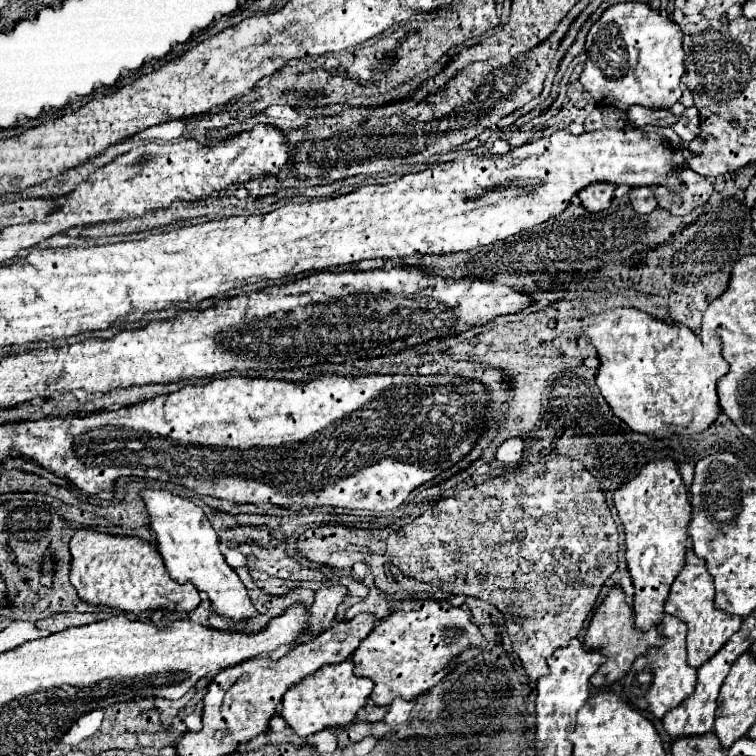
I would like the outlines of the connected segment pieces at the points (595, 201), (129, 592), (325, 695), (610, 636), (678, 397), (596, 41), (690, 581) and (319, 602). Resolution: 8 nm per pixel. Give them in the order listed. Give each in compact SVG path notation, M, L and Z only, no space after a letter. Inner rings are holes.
M596 182L592 186L586 186L578 192L580 196L580 202L592 210L592 212L602 212L610 206L610 200L614 196L614 190L616 186L612 186L610 182Z
M78 528L70 538L70 554L70 582L78 596L90 604L106 604L136 616L150 608L190 612L200 604L200 592L192 586L192 582L174 582L156 546L138 536L114 536L96 532L92 528Z
M350 660L340 662L340 666L322 666L314 674L306 676L302 682L290 686L282 698L282 712L280 716L288 722L288 726L298 736L316 734L328 726L344 726L350 724L356 712L366 704L374 682L368 678L354 676L354 664Z
M620 586L610 588L610 592L602 600L602 604L596 608L596 612L594 612L592 620L590 620L590 626L586 630L586 636L584 636L584 644L588 648L600 648L602 654L606 656L606 662L596 670L596 674L590 678L590 682L594 686L606 686L606 684L616 682L618 678L622 678L630 670L636 656L646 654L648 644L656 646L658 642L664 642L664 636L660 634L660 628L652 626L648 632L638 630L636 624L634 624L632 606L630 606L624 590Z
M612 308L600 314L588 314L580 320L600 360L596 384L630 430L656 438L666 434L696 434L706 430L718 416L720 404L716 382L728 372L720 356L720 344L704 344L684 324L664 322L638 308Z
M618 2L618 4L612 4L612 6L608 6L606 10L604 10L604 14L592 24L592 28L590 28L590 32L588 32L588 36L586 36L586 54L588 54L588 60L586 60L586 64L584 64L584 70L582 70L582 74L580 74L580 82L582 82L582 86L584 86L584 90L588 90L590 94L592 94L592 98L600 104L600 106L616 106L616 108L620 108L620 110L628 110L628 106L632 106L632 104L642 104L642 106L646 106L646 108L670 108L674 102L678 102L678 98L682 96L682 82L680 82L680 78L682 78L682 74L684 74L684 58L686 58L686 54L684 54L684 48L682 48L682 30L680 30L680 26L672 20L672 16L662 16L660 12L656 12L656 10L652 10L648 4L644 4L644 2Z
M690 548L686 552L686 564L682 566L678 578L674 580L668 600L666 600L666 612L680 618L688 626L688 662L690 666L698 668L704 664L708 658L712 658L728 640L734 632L738 632L742 618L734 614L726 614L724 610L718 610L714 604L714 582L712 576L706 570L706 562L700 560L694 550Z
M330 586L330 588L320 588L316 592L316 600L312 604L312 622L310 622L310 634L316 636L320 632L324 632L328 626L332 626L334 616L336 616L336 608L338 604L348 596L346 586Z

